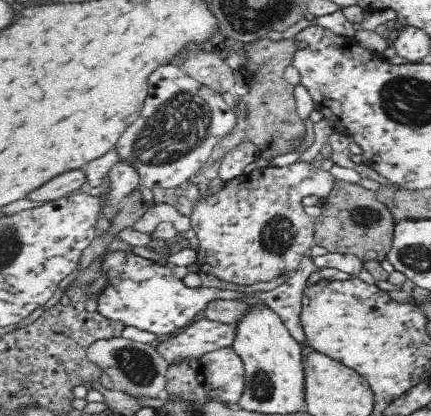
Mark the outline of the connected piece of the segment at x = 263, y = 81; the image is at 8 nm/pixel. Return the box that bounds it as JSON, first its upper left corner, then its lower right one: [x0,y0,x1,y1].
[240,40,307,163]

